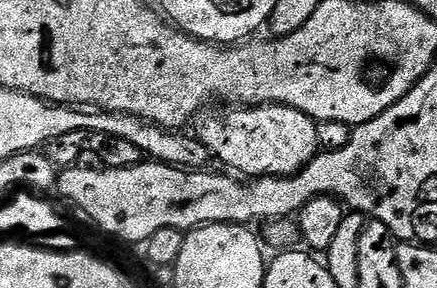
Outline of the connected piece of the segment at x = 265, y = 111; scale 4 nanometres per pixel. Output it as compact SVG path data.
M286 105L229 107L226 110L226 113L202 112L195 121L195 136L234 174L246 173L244 176L249 179L294 177L319 152L318 122L303 111Z

